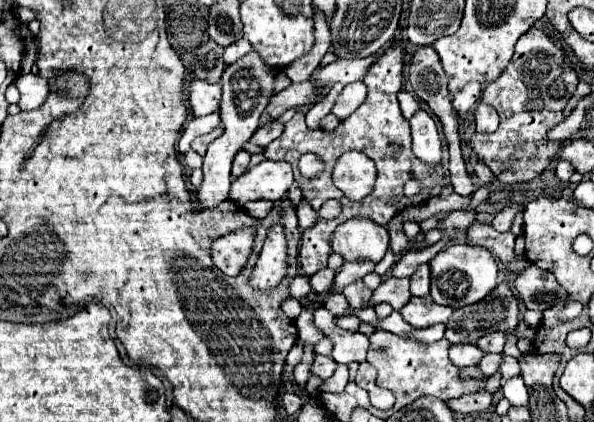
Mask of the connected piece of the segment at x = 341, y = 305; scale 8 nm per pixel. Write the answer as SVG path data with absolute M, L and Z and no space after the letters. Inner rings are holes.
M334 292L334 294L330 294L330 296L326 298L324 306L326 306L334 316L342 316L342 314L348 310L348 300L346 300L344 294Z

